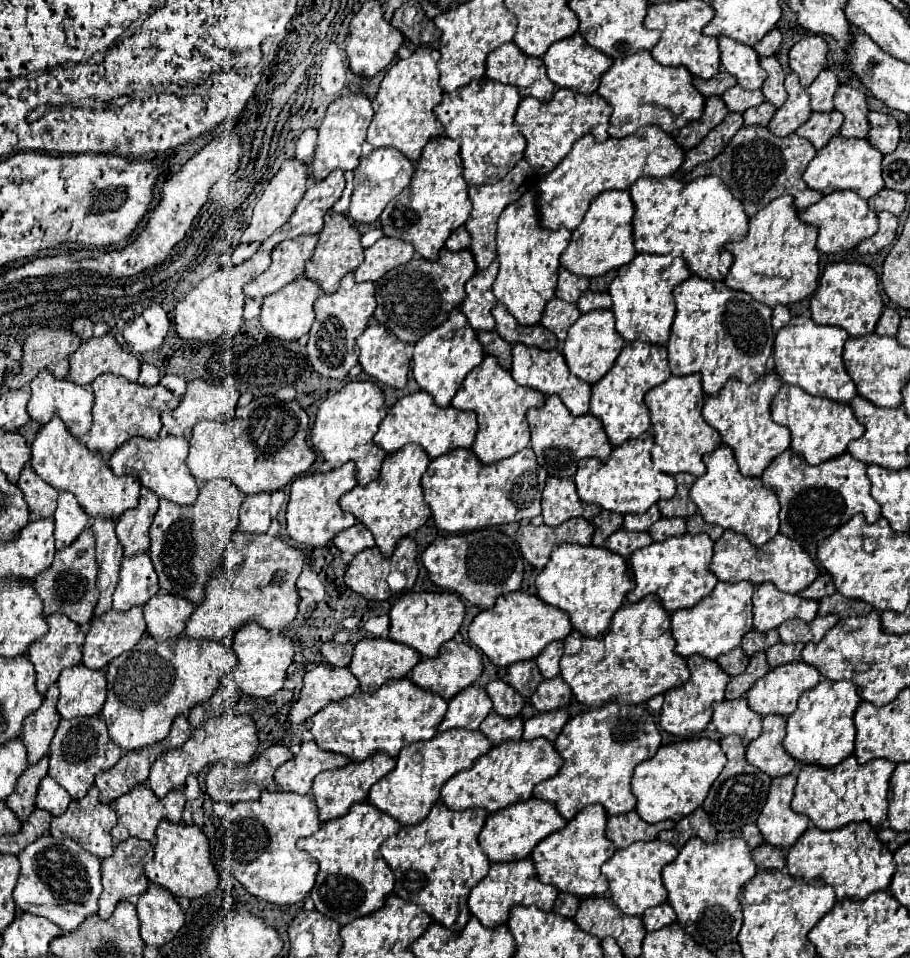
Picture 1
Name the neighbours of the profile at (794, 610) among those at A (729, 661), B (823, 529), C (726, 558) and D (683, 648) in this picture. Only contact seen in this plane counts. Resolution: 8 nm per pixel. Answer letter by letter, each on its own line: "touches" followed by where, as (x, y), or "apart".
A: apart
B: apart
C: touches (777, 587)
D: touches (752, 606)

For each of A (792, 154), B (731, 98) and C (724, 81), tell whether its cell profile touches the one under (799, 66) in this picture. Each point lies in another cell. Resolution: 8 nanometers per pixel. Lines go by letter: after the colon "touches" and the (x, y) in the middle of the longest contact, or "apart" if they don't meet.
A: apart
B: apart
C: apart

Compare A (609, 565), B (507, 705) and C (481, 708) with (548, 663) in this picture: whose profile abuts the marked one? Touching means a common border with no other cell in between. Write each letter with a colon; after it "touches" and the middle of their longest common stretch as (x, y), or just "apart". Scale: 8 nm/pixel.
A: apart
B: apart
C: apart

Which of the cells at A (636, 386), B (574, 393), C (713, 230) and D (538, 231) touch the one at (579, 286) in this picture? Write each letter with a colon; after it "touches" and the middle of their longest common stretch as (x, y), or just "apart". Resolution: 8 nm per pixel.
A: apart
B: apart
C: apart
D: touches (556, 281)

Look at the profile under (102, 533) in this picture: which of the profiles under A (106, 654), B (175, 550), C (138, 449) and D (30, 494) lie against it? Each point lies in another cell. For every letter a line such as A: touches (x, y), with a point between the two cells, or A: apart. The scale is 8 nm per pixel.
A: touches (103, 613)
B: apart
C: apart
D: apart

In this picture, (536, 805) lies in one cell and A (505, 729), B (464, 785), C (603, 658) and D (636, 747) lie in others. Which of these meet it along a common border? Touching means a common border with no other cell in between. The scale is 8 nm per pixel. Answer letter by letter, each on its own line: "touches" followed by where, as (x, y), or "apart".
A: apart
B: touches (510, 804)
C: apart
D: touches (554, 806)

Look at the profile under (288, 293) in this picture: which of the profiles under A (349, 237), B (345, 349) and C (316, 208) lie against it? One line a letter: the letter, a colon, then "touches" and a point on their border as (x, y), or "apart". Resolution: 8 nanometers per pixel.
A: touches (314, 281)
B: touches (314, 312)
C: apart

